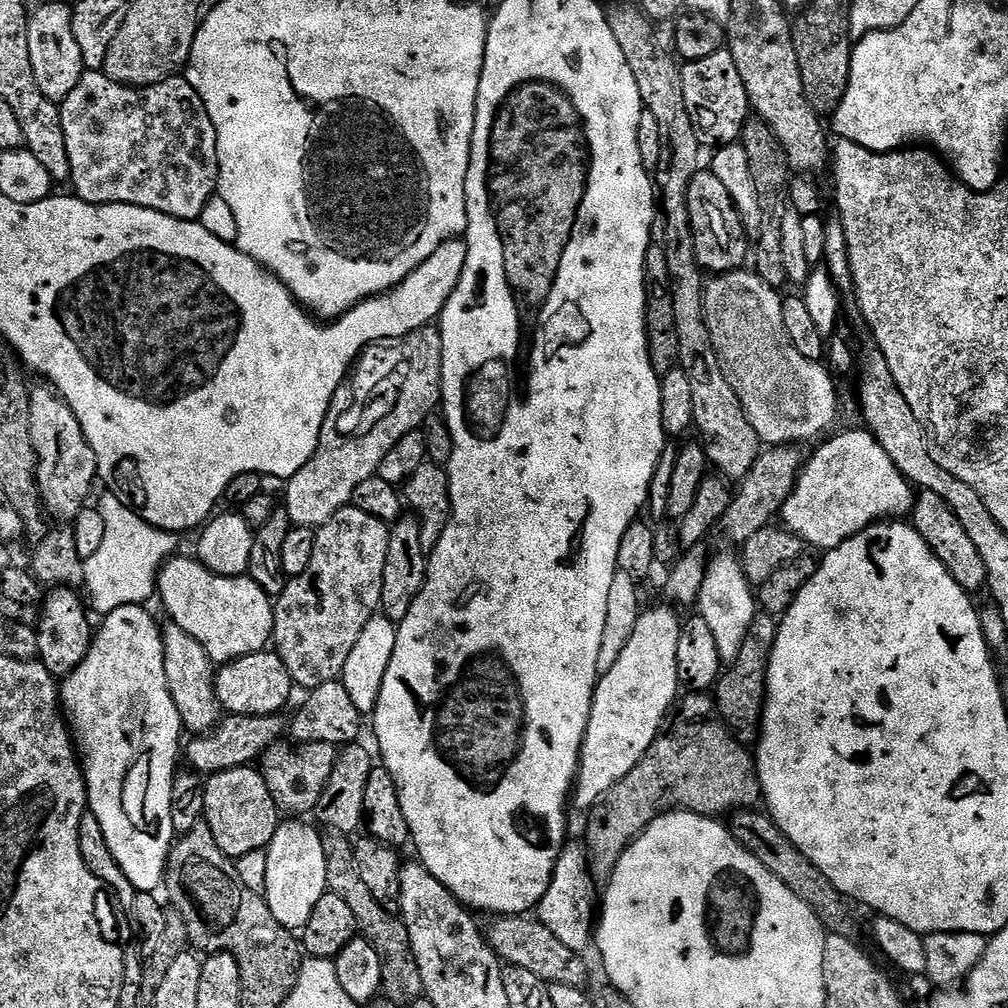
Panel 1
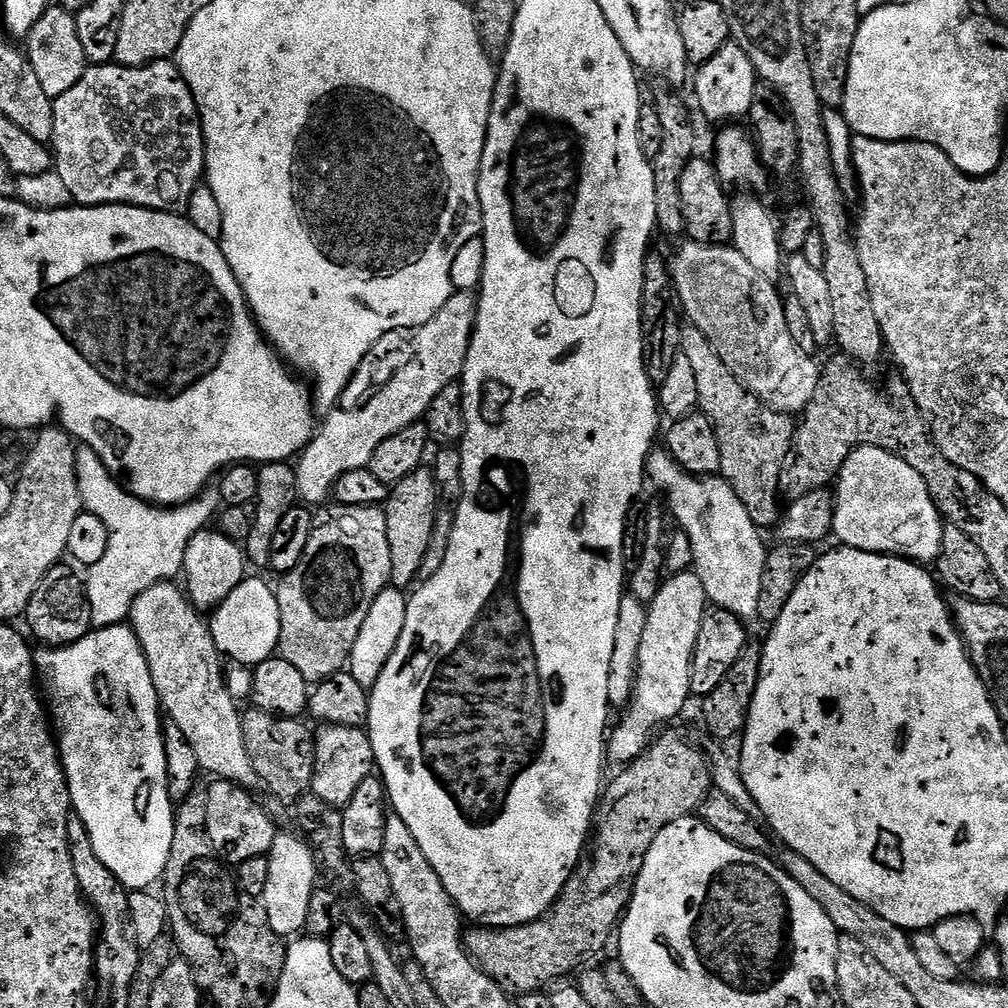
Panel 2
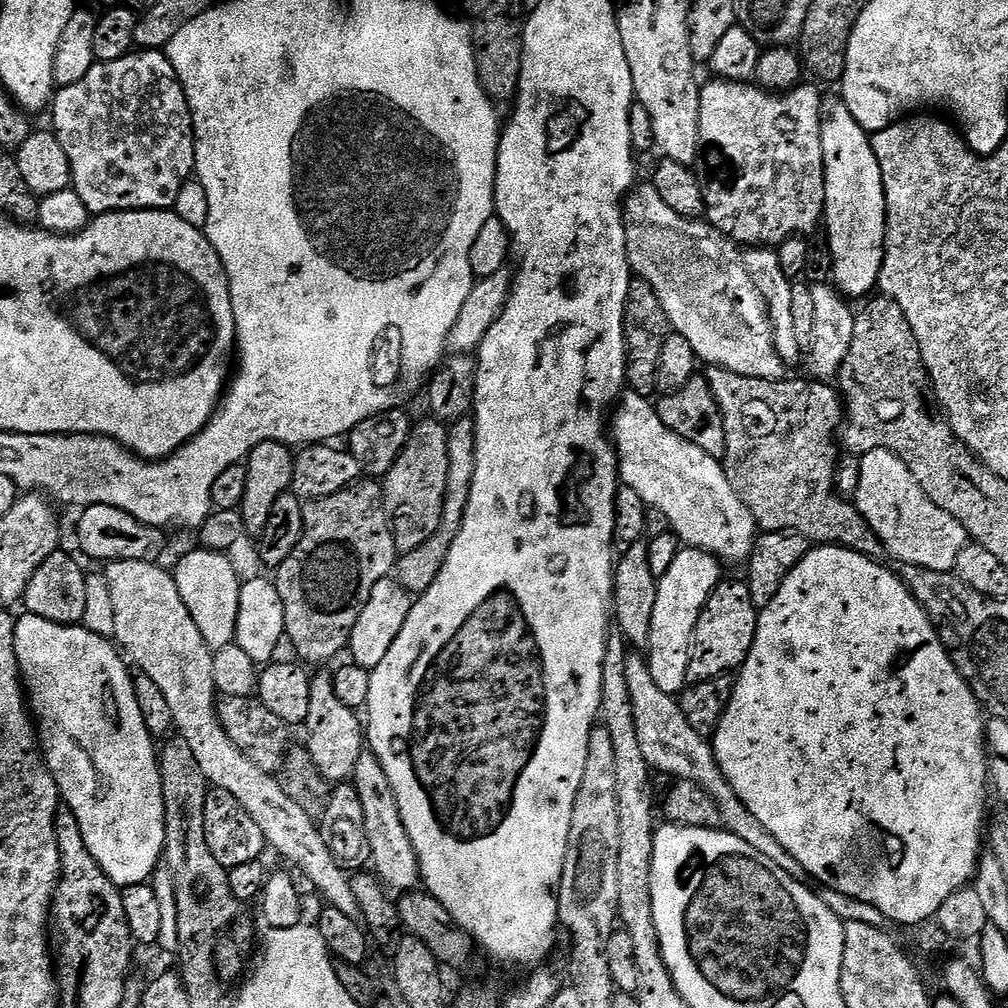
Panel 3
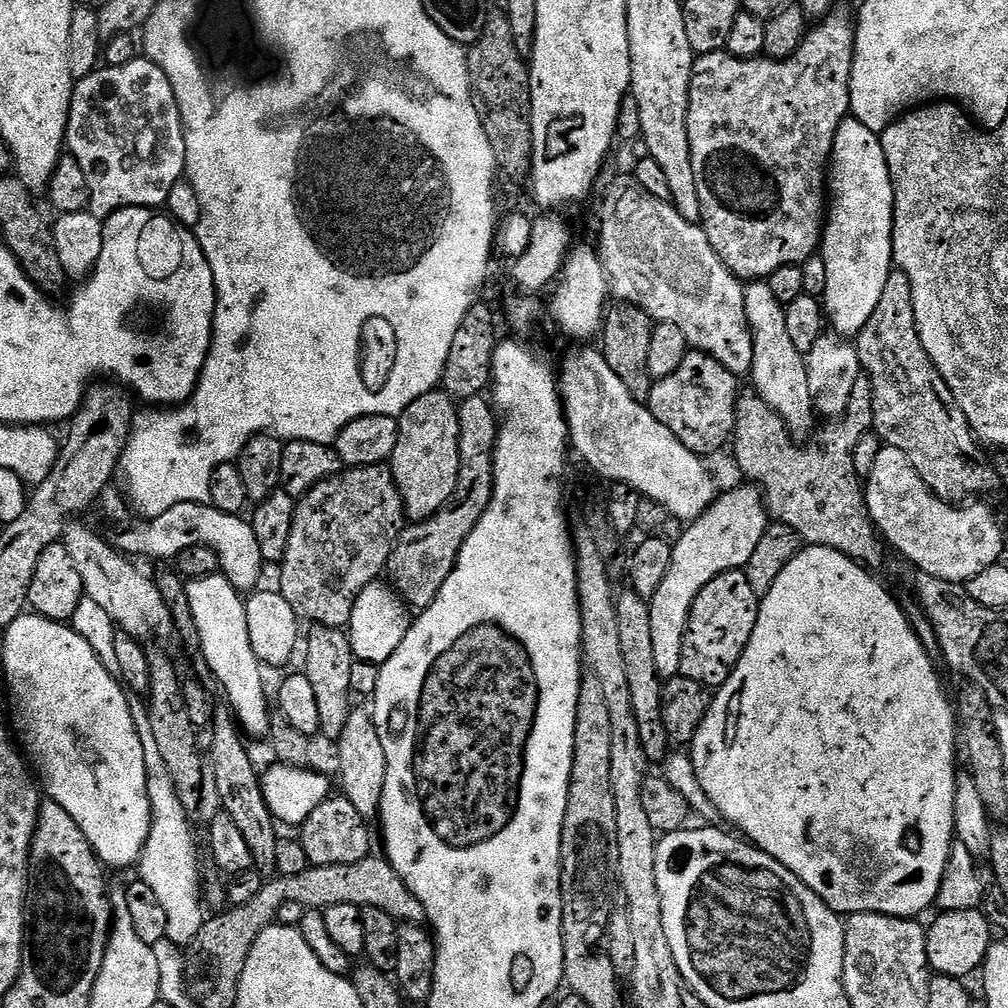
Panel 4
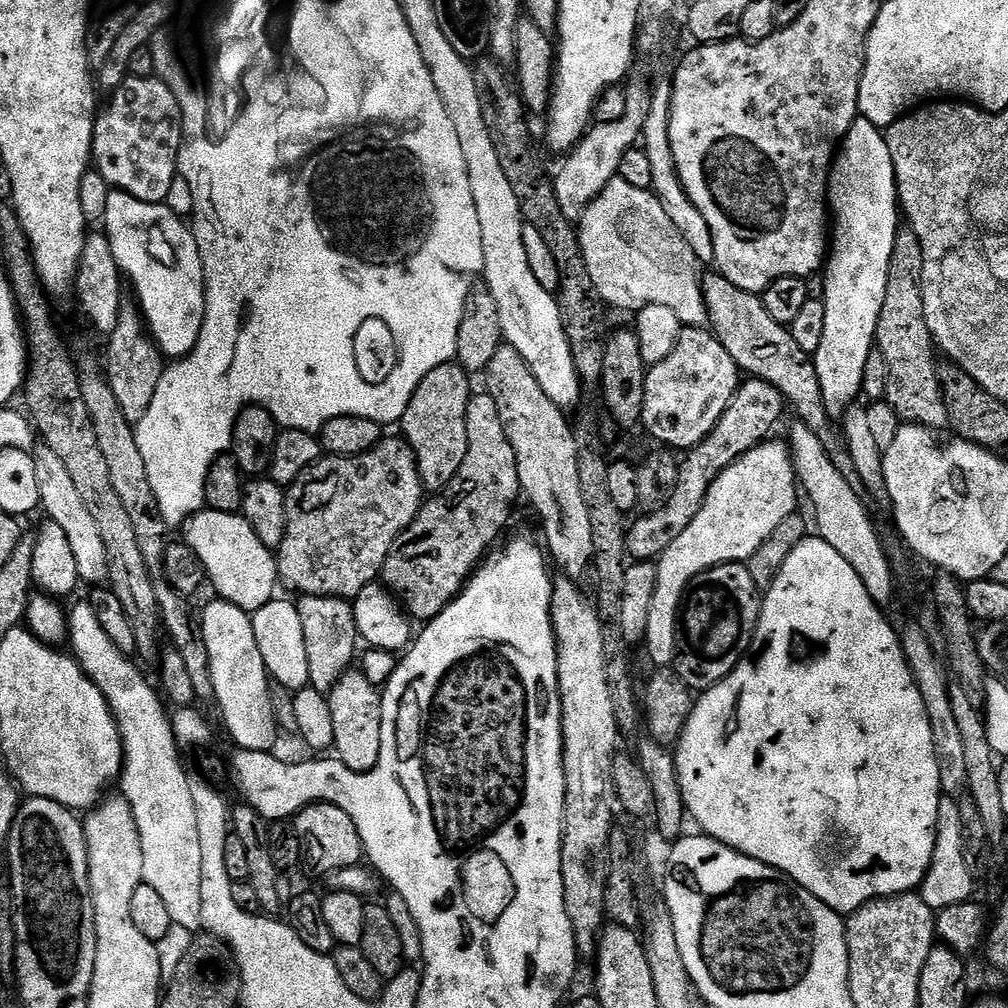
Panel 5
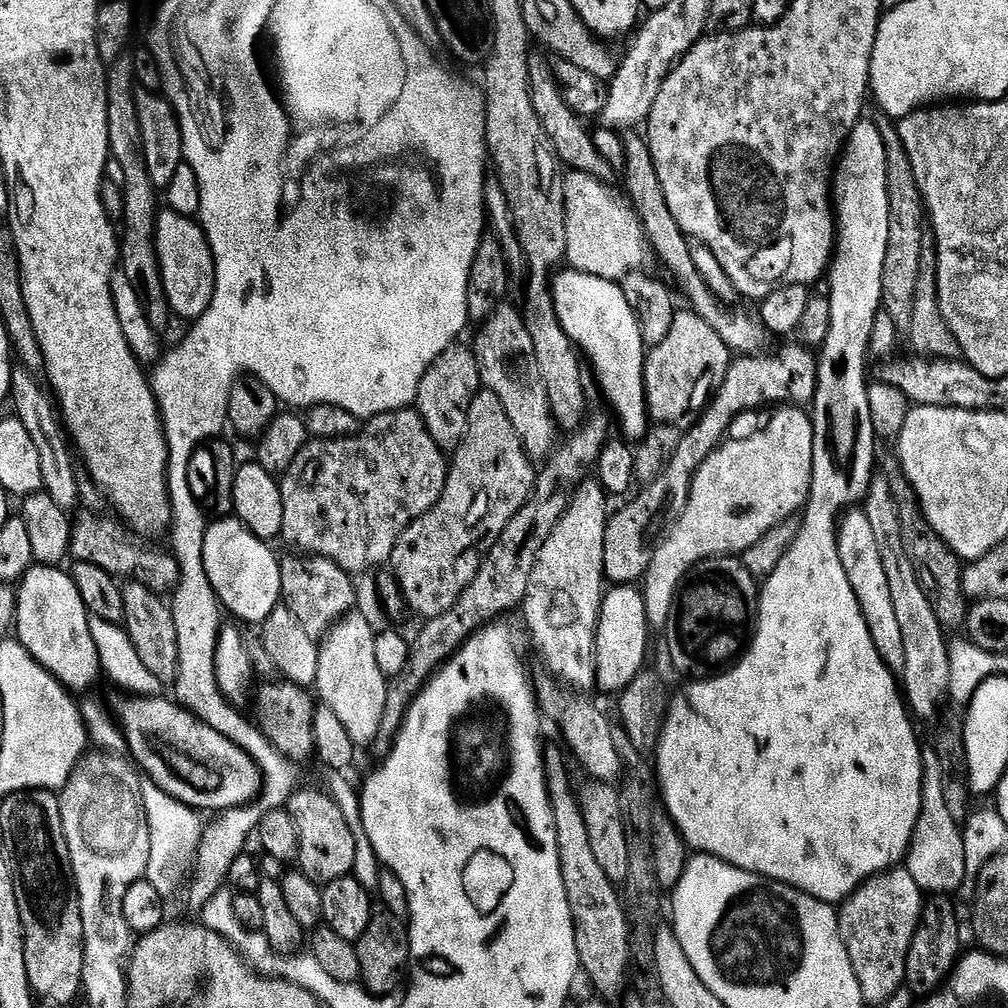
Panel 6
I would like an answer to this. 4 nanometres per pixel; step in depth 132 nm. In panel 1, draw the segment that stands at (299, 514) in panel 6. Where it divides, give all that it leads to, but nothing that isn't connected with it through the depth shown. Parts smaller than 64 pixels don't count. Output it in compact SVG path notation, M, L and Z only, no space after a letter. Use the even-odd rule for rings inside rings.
M355 506L338 510L334 518L315 529L316 541L310 566L306 566L302 574L291 577L285 583L282 594L274 600L274 651L282 658L293 685L300 687L301 684L304 690L311 690L343 673L346 658L350 658L354 642L358 642L362 630L366 630L366 622L381 611L382 574L386 570L389 531L389 525L383 520Z

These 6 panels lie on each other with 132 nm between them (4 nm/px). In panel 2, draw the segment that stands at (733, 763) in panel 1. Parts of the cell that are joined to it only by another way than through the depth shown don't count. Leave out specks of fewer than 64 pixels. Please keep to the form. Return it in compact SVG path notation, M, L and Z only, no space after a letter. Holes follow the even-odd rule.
M672 732L666 733L665 736L657 735L639 758L633 760L631 764L623 765L619 771L612 781L611 779L607 781L600 803L596 806L590 851L576 865L558 899L529 924L519 924L513 928L472 926L472 929L464 932L464 949L479 964L480 969L505 992L539 993L551 980L556 980L559 976L571 977L577 970L595 961L592 959L607 946L608 939L611 936L613 939L617 931L628 902L632 899L636 877L640 875L654 838L658 838L658 834L676 820L691 817L699 808L701 801L714 788L714 776L706 756L703 756L694 745L687 744L682 737L675 736Z

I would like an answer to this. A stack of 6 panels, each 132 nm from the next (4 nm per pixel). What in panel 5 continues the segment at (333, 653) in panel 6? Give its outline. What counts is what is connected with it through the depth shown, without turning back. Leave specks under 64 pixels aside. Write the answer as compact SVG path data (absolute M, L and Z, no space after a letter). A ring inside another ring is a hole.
M349 670L327 693L330 714L334 718L334 752L349 773L369 772L382 750L382 692L363 671Z

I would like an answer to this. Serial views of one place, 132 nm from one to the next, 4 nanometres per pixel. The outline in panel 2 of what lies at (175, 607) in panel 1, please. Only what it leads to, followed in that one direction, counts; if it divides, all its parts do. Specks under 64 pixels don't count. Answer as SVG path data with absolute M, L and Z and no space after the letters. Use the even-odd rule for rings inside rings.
M245 578L211 613L210 627L216 649L231 663L255 666L273 659L280 646L282 630L273 585L268 585L264 580Z

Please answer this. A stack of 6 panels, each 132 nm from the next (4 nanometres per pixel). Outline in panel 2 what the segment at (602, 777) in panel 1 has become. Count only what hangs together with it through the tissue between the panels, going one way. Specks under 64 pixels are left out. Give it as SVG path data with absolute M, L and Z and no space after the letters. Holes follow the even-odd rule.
M695 571L678 572L669 575L660 585L658 594L647 605L646 631L642 634L642 650L638 650L638 666L636 667L636 684L632 688L632 699L623 713L624 721L611 729L606 740L606 756L609 761L617 760L617 765L631 764L644 753L650 739L659 724L672 720L684 708L684 703L690 700L690 670L692 669L692 655L694 646L698 642L698 630L702 626L704 609L709 607L710 601L702 582L696 577Z

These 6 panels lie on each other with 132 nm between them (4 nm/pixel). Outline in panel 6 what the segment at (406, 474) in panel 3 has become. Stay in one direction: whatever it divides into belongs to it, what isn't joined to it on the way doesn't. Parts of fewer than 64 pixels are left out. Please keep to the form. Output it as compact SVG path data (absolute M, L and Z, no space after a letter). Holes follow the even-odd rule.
M457 342L442 354L438 354L418 386L414 405L426 430L430 430L430 438L434 438L436 445L445 450L455 450L464 441L468 429L470 402L474 402L474 398L482 391L476 353L471 347L463 348L462 345L463 343Z

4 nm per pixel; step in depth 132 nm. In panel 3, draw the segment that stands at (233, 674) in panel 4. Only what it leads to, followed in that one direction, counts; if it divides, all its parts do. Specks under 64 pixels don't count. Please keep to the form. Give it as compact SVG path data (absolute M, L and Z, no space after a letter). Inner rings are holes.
M201 548L194 550L179 562L177 568L174 568L173 576L178 592L182 594L182 600L190 610L203 640L209 648L217 651L235 641L242 585L225 553L206 551Z

